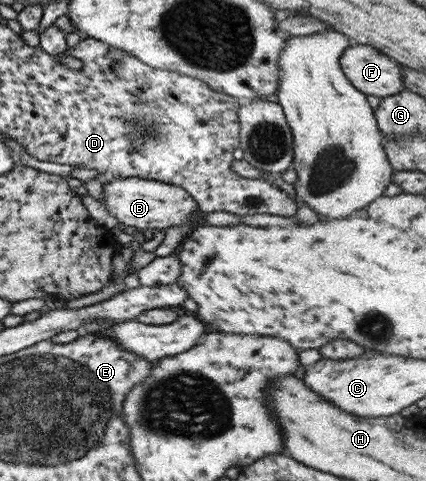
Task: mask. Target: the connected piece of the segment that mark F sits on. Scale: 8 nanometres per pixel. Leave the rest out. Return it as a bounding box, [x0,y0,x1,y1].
[339,43,405,98]

